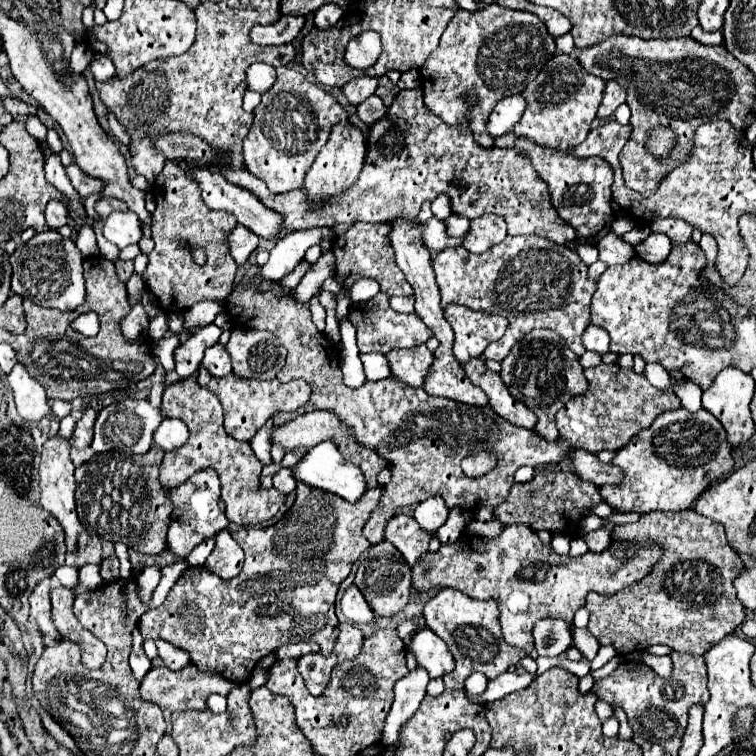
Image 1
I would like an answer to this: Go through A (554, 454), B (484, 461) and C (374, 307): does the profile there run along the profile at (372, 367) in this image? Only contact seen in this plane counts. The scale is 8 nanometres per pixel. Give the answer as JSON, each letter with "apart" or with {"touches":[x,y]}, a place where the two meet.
{"A":{"touches":[379,379]},"B":"apart","C":{"touches":[372,352]}}

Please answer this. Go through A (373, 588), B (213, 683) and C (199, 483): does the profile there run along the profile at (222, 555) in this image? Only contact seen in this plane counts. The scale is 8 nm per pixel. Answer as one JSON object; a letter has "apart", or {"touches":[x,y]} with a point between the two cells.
{"A":"apart","B":"apart","C":{"touches":[218,532]}}

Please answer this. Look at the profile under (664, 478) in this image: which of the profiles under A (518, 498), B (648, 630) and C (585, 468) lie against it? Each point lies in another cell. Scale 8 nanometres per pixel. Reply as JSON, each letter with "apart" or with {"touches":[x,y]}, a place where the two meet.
{"A":{"touches":[600,493]},"B":{"touches":[665,510]},"C":{"touches":[621,479]}}

